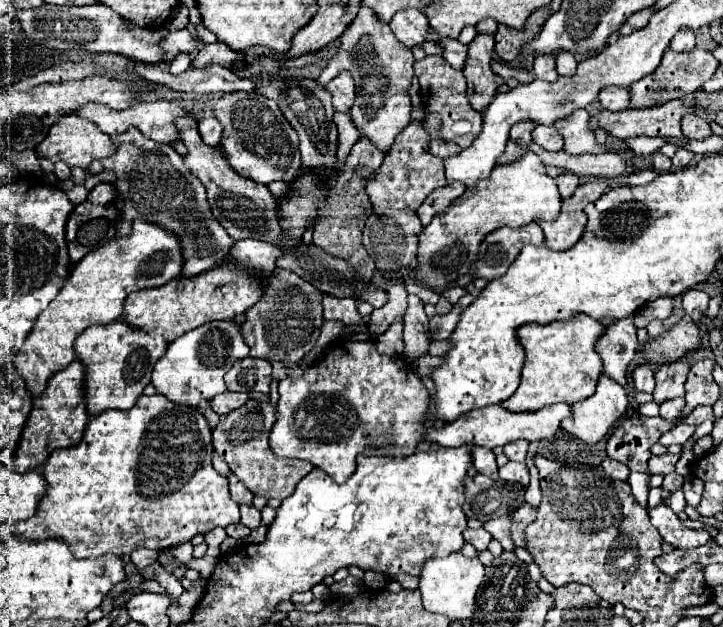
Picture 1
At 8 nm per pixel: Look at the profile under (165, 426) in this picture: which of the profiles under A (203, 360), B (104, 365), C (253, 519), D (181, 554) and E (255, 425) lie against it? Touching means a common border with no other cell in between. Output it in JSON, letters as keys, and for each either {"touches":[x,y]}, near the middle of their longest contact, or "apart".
{"A":{"touches":[175,402]},"B":{"touches":[117,408]},"C":{"touches":[239,513]},"D":{"touches":[180,543]},"E":{"touches":[212,441]}}

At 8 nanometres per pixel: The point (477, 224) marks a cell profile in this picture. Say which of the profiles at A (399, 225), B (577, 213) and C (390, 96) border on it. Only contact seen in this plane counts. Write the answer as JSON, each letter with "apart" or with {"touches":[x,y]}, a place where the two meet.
{"A":{"touches":[417,247]},"B":{"touches":[556,217]},"C":"apart"}

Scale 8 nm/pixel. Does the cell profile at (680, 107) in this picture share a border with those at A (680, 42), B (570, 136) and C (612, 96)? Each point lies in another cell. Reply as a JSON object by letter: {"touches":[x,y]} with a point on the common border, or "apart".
{"A":"apart","B":{"touches":[591,124]},"C":{"touches":[616,111]}}

